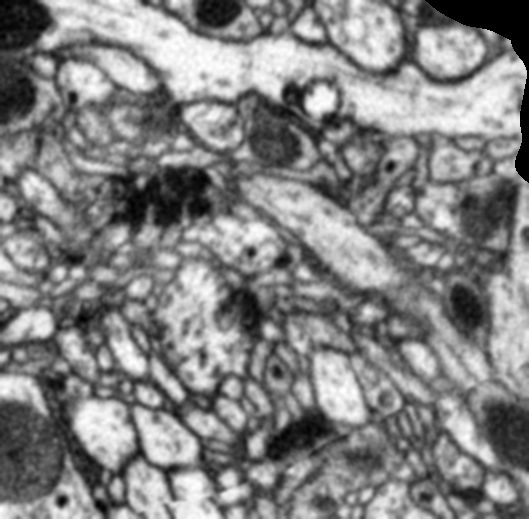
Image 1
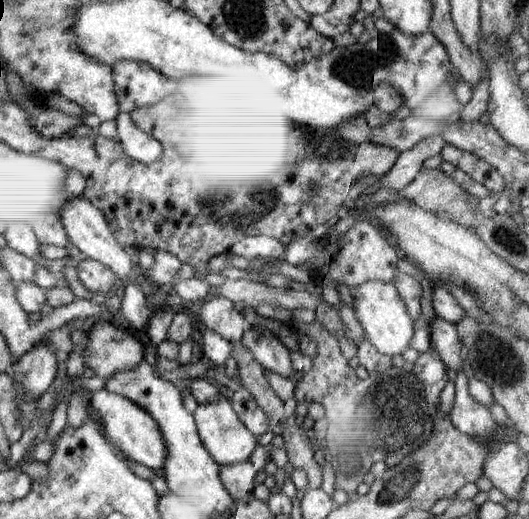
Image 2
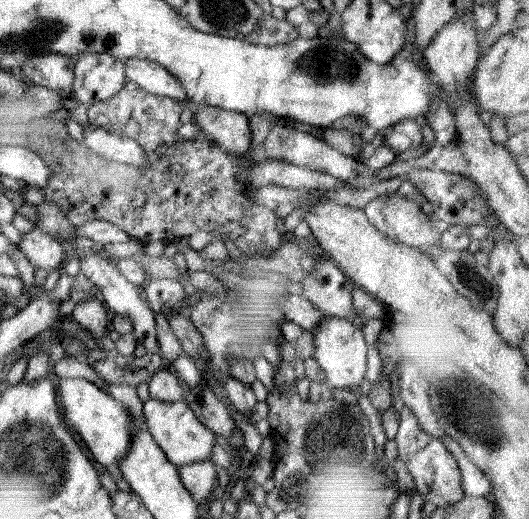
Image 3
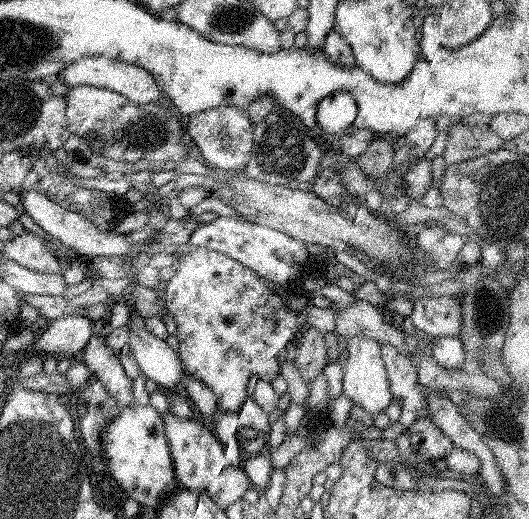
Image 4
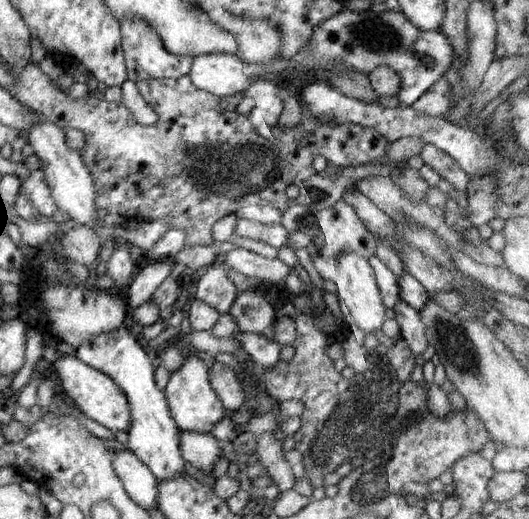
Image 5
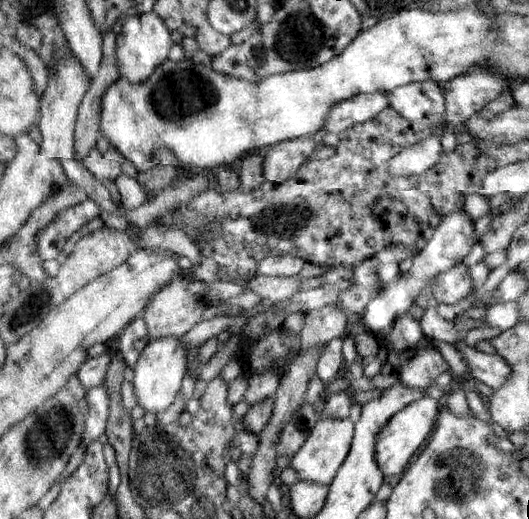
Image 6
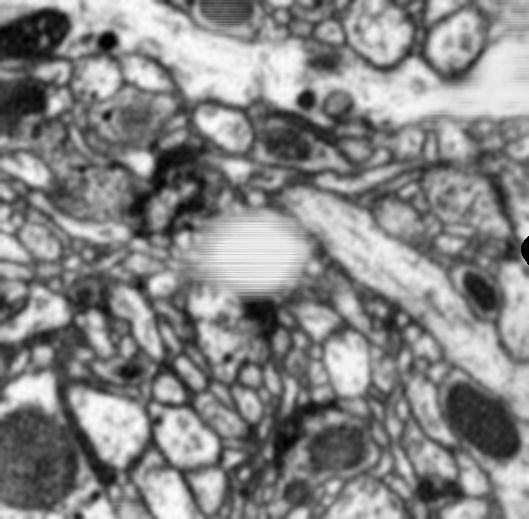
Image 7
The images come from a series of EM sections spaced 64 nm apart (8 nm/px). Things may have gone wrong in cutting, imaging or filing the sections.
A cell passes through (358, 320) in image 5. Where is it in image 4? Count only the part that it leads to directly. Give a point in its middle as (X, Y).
(365, 378)

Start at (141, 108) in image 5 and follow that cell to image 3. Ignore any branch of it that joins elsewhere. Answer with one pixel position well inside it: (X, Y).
(113, 148)

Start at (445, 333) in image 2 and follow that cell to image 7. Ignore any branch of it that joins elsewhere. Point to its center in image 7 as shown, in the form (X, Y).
(422, 395)

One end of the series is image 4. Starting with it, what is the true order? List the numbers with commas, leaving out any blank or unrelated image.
4, 1, 7, 3, 6, 2, 5

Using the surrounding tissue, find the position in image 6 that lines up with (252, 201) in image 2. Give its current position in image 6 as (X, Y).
(280, 219)

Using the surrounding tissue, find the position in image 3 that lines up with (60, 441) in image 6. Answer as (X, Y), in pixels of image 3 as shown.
(444, 403)

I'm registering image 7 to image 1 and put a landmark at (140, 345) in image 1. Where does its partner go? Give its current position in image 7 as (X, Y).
(166, 336)

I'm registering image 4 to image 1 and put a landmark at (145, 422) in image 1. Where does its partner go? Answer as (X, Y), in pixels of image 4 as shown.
(171, 433)

